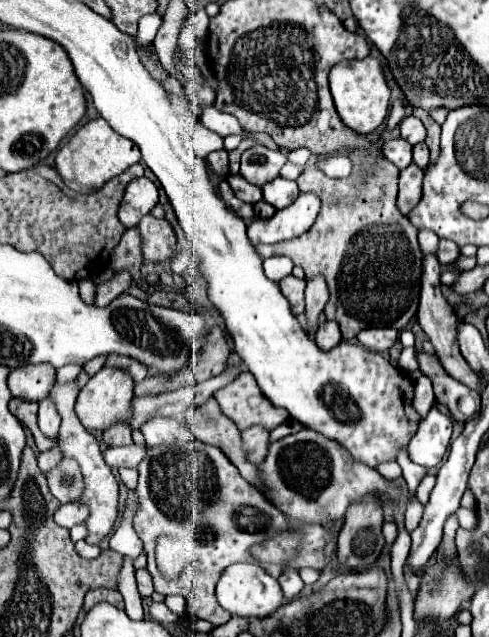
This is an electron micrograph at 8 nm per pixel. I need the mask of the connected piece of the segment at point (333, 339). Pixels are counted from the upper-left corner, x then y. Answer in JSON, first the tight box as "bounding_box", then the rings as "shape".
{"bounding_box":[315,322,341,350],"shape":[[[325,322],[315,332],[315,342],[321,350],[331,350],[341,342],[341,330],[337,322]]]}

